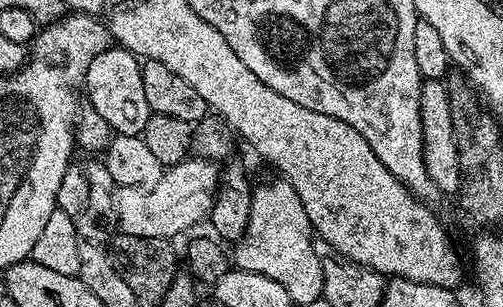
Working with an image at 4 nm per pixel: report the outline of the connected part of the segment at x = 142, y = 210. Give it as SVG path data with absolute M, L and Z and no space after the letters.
M189 158L181 164L167 169L164 176L153 188L116 189L118 228L125 236L138 238L176 238L179 232L192 228L200 219L212 211L218 187L218 168L211 160Z

